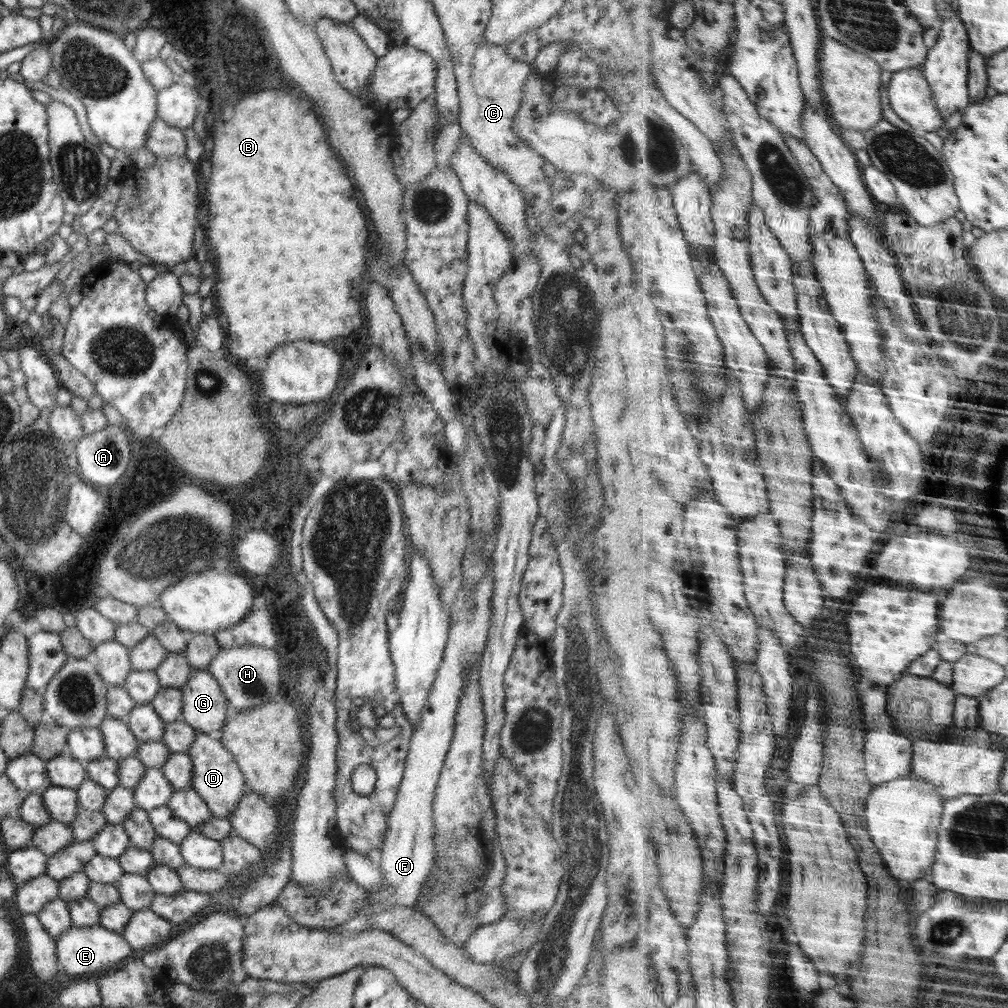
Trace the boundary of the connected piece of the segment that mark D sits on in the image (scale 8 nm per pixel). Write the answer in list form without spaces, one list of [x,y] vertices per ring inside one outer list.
[[[196,731],[194,742],[187,750],[187,755],[193,764],[193,779],[191,787],[208,805],[210,812],[216,818],[228,818],[231,810],[239,803],[242,795],[250,791],[243,772],[238,768],[232,753],[214,736]]]

